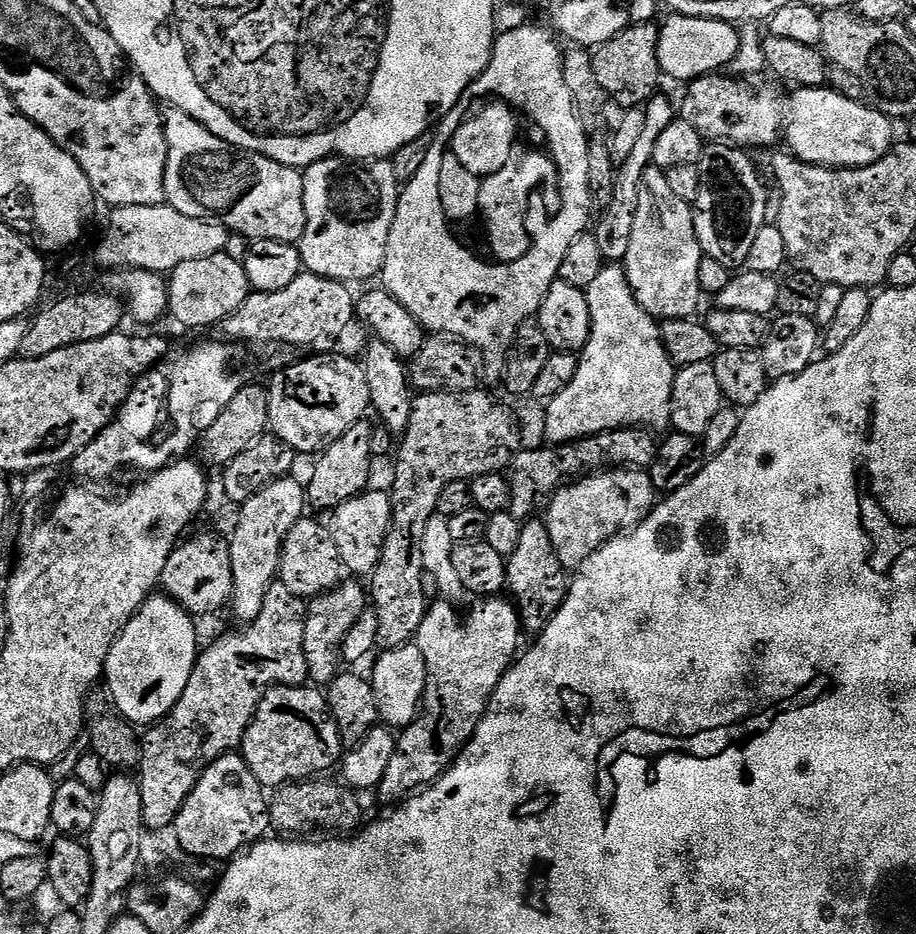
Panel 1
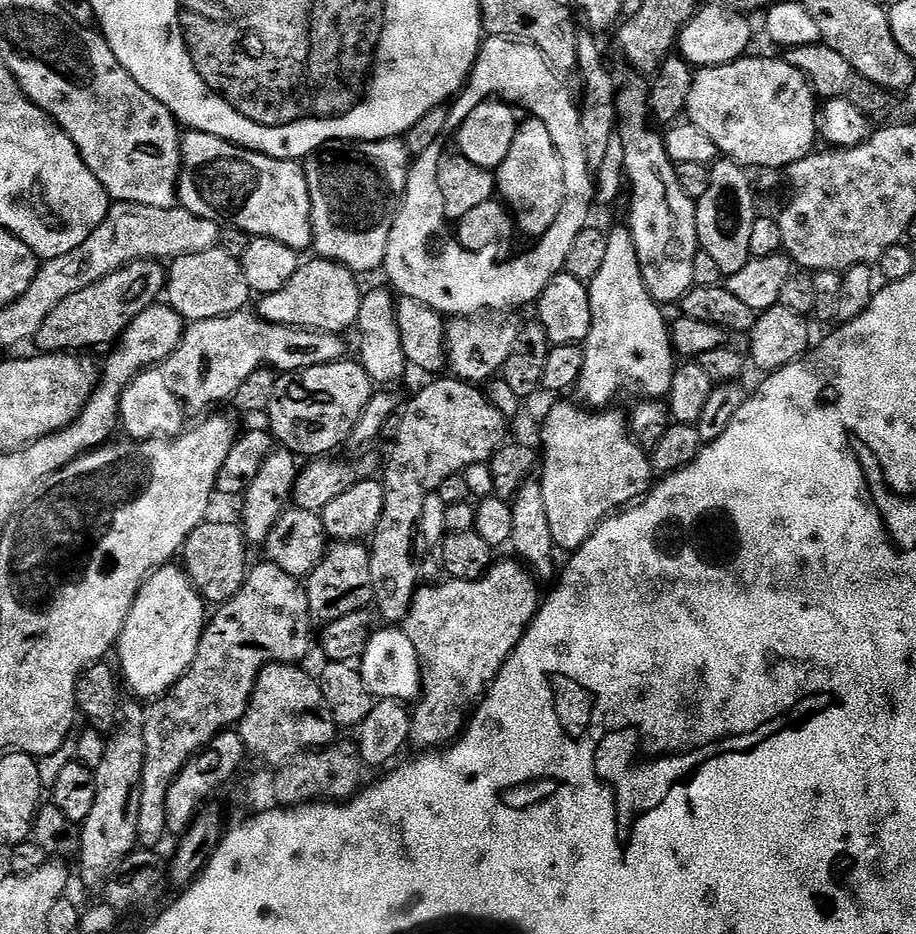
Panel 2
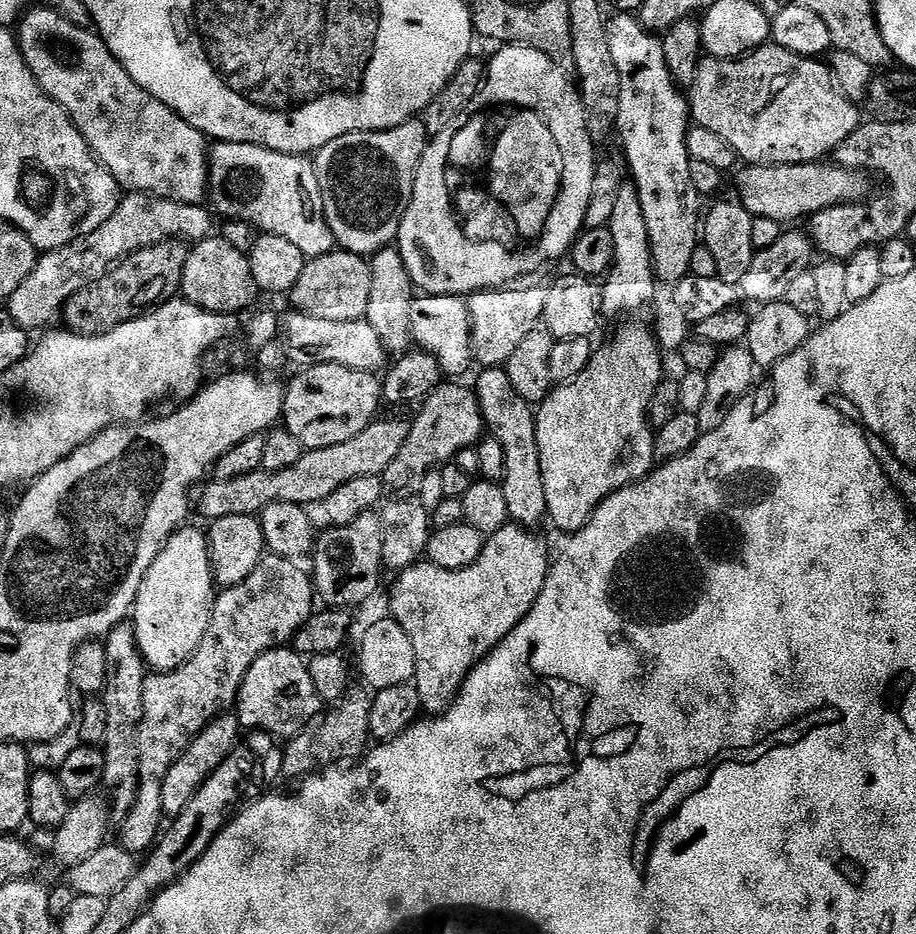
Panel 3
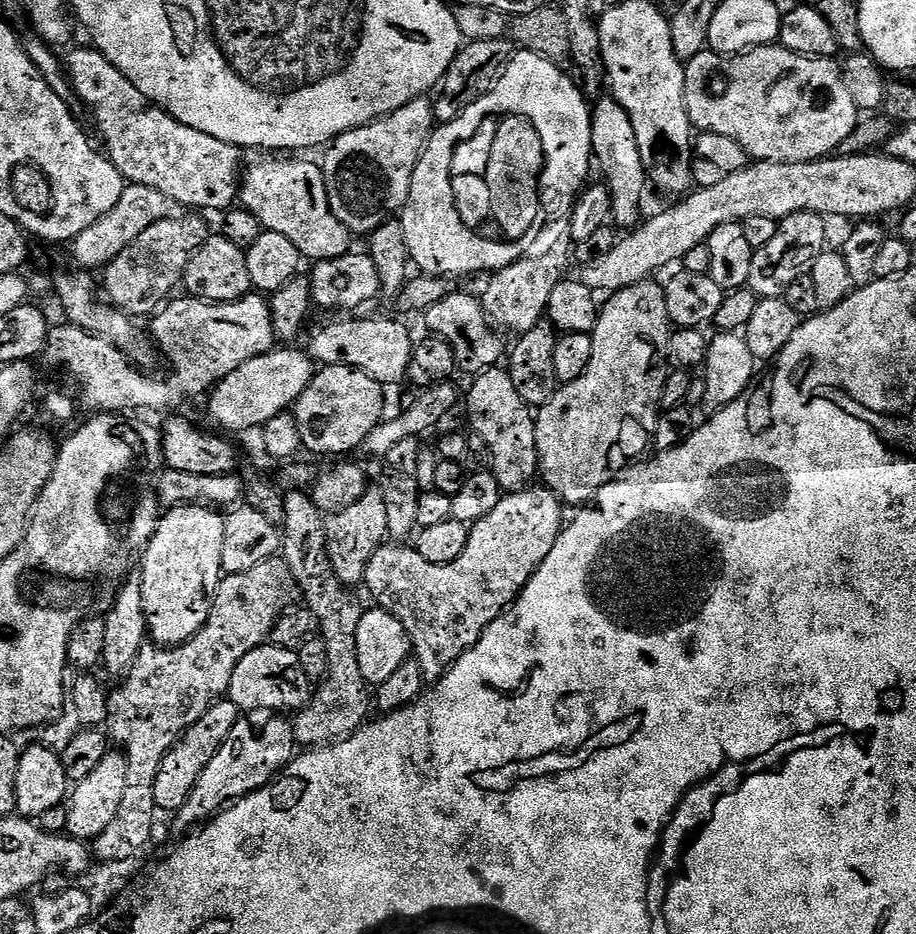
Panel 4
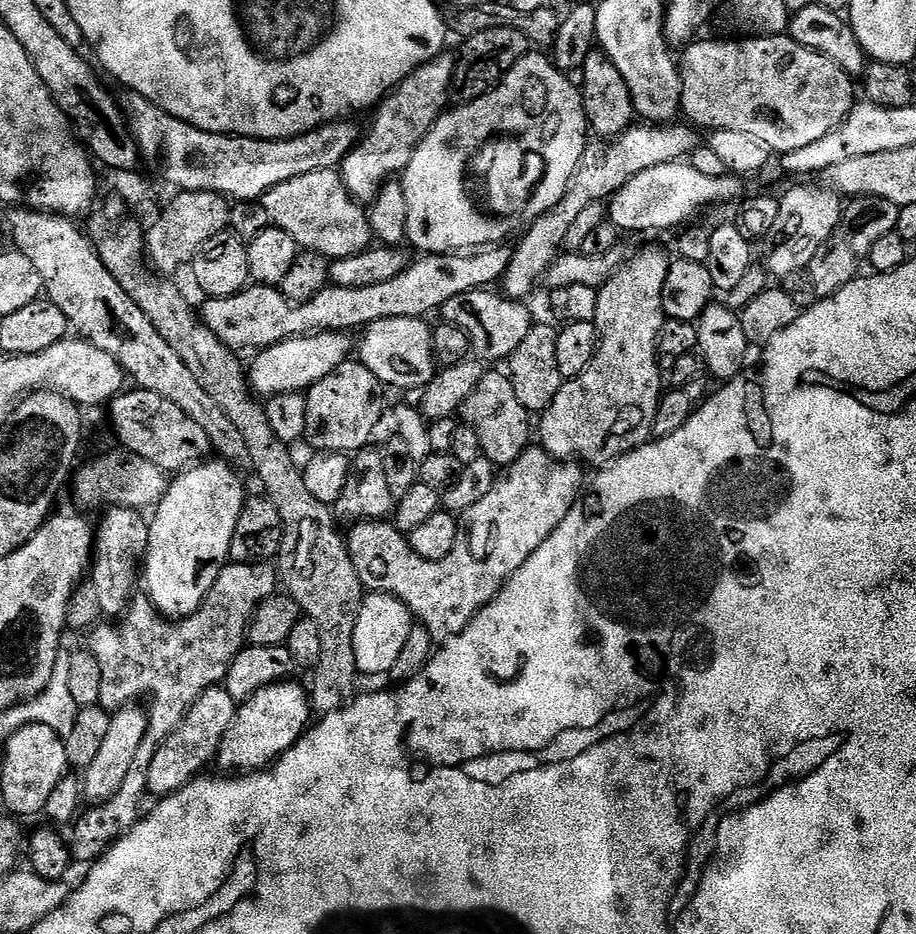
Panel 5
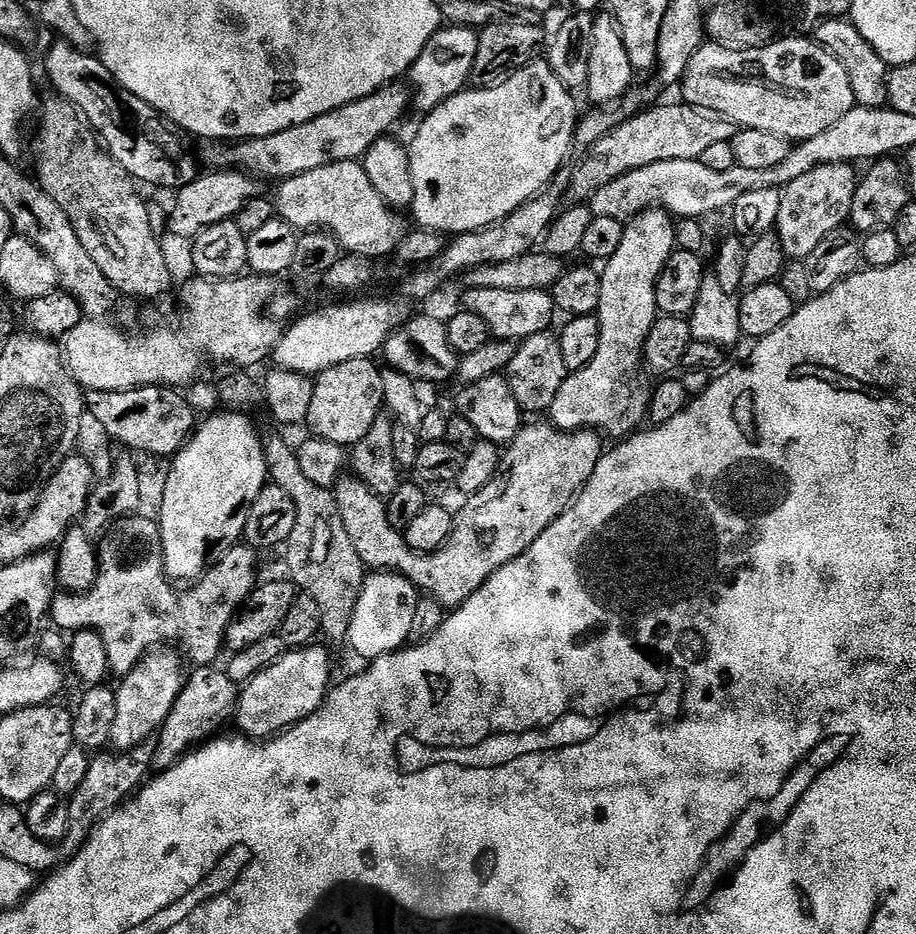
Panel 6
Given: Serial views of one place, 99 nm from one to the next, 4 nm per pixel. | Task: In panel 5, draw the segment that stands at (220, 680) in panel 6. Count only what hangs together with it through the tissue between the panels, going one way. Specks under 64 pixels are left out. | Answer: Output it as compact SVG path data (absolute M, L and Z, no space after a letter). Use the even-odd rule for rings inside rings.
M222 686L208 688L200 695L178 730L174 730L174 734L170 734L170 738L166 738L154 754L154 762L150 762L148 771L149 797L173 796L189 782L197 779L207 764L211 765L215 761L222 738L226 738L226 730L230 730L234 722L237 707L237 700Z

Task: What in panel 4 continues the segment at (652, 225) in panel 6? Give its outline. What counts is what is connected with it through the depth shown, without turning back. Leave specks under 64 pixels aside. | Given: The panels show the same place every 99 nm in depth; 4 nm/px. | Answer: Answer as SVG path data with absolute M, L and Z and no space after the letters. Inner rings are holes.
M652 278L643 280L611 293L605 299L608 301L603 301L596 329L590 334L594 354L590 366L586 366L586 374L557 387L556 393L535 413L536 449L540 455L538 472L542 480L544 476L543 483L565 505L584 506L595 500L602 486L621 475L630 462L639 461L652 444L652 435L656 432L656 422L662 411L660 399L670 371L668 342L674 331L666 310L664 284L656 282Z

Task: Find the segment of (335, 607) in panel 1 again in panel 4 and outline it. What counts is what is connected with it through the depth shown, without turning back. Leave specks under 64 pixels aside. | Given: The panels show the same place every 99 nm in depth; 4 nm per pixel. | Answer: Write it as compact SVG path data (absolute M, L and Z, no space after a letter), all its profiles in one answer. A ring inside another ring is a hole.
M379 486L367 488L356 502L346 506L346 510L331 513L325 519L324 529L328 543L328 557L336 577L345 586L363 585L366 566L370 566L370 558L374 558L381 544L389 539L386 526L386 498L382 498L382 490Z

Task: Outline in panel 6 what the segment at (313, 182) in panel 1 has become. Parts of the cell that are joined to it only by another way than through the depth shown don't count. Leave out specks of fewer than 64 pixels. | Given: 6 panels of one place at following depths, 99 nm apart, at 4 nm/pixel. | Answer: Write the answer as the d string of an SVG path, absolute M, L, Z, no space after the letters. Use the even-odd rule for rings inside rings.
M444 26L433 34L410 69L410 77L412 76L410 84L414 89L414 108L417 108L420 114L433 112L451 96L457 96L459 92L465 91L466 85L472 78L472 67L474 58L478 54L479 42L480 38L475 28Z

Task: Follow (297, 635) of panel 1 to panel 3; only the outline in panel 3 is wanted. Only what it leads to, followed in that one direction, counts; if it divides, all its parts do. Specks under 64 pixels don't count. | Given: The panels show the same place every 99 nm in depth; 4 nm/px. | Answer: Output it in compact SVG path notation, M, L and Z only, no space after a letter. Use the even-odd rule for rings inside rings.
M271 554L265 555L263 560L258 562L258 566L254 566L254 574L250 574L250 578L246 578L246 582L238 582L238 586L233 588L223 589L217 595L216 599L212 601L212 617L210 618L210 626L206 626L206 634L204 641L198 646L198 650L194 650L194 654L182 666L178 666L169 672L158 672L155 674L148 674L144 677L144 689L142 690L142 720L140 722L140 729L136 734L136 749L138 750L138 774L140 781L138 782L136 801L134 806L130 806L130 814L126 814L124 820L119 821L118 828L120 828L120 837L118 843L121 848L133 854L144 854L149 851L157 843L158 837L162 832L162 824L160 828L160 820L164 816L162 810L162 782L166 782L166 774L170 774L170 766L174 766L174 762L181 756L183 752L190 746L190 742L195 736L200 733L205 726L208 725L214 718L227 713L229 709L235 705L236 695L242 686L242 682L246 678L246 670L250 670L250 666L262 654L266 654L271 648L285 647L295 637L295 634L301 626L311 618L314 605L314 581L307 571L300 569L301 565L294 560L287 560L281 556L273 556Z

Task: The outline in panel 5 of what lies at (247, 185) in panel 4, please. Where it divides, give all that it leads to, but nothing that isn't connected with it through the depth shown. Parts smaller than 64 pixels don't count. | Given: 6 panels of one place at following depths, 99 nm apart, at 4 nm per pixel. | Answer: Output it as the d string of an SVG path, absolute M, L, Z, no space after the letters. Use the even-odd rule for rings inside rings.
M327 168L290 178L265 192L262 203L269 221L275 227L290 234L301 249L322 254L329 261L350 258L366 251L373 243L369 213L353 200L339 171Z

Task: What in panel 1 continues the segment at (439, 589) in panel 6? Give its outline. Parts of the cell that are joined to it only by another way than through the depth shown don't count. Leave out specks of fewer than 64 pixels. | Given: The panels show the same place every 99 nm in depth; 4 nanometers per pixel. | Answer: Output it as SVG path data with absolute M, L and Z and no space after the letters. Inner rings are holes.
M443 598L437 601L437 604L435 601L429 607L414 641L416 647L422 650L422 658L426 658L428 667L428 691L422 701L422 714L417 715L415 722L399 733L396 753L378 787L380 800L388 804L387 806L399 805L409 796L427 788L429 784L435 784L453 766L475 736L476 727L487 714L488 706L492 703L504 675L512 667L521 651L520 614L511 599L481 599L473 606L472 613L469 614L465 624L460 621L458 613L452 612L453 605L449 601Z

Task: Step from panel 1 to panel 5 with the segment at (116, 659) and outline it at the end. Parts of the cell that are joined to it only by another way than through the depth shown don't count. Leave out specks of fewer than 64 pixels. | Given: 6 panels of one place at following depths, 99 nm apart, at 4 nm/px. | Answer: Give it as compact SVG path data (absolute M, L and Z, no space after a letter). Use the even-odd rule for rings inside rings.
M208 458L203 462L181 471L169 483L166 494L154 509L156 517L146 528L146 555L142 561L142 580L148 583L146 595L162 616L187 618L193 616L203 604L206 594L216 587L216 576L200 576L211 564L220 566L229 559L230 542L234 538L234 526L244 509L246 493L239 480L237 469L219 459Z

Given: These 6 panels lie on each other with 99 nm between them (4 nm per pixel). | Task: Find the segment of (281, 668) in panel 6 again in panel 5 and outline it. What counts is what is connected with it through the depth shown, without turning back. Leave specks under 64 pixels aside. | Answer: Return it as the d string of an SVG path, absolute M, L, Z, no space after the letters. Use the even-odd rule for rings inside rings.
M292 678L279 680L277 684L271 684L262 690L258 690L249 700L243 701L237 707L234 722L230 726L230 730L226 730L226 738L222 738L220 749L214 761L215 767L218 766L224 771L221 773L251 774L267 769L299 742L301 736L309 727L310 721L308 719L314 716L314 709L305 685L303 688L302 685L295 684L294 681L295 679Z

